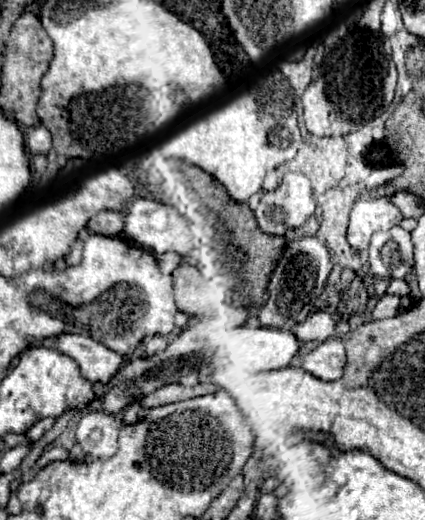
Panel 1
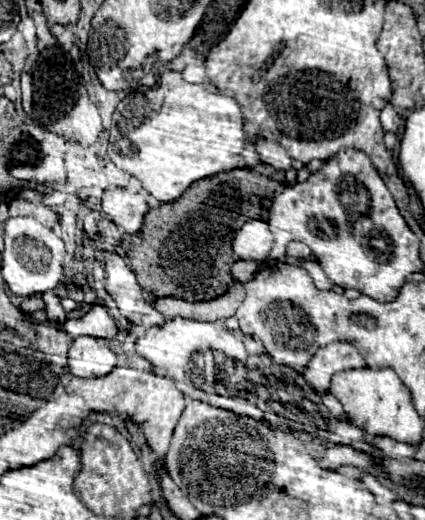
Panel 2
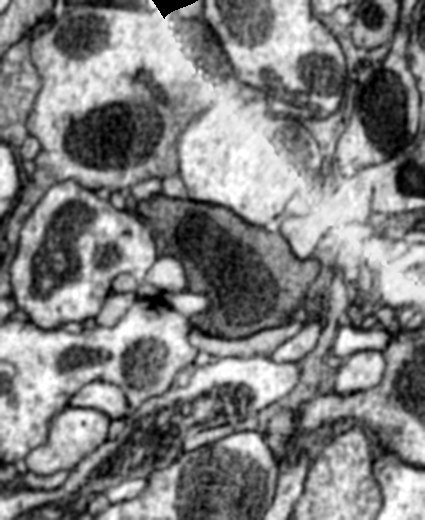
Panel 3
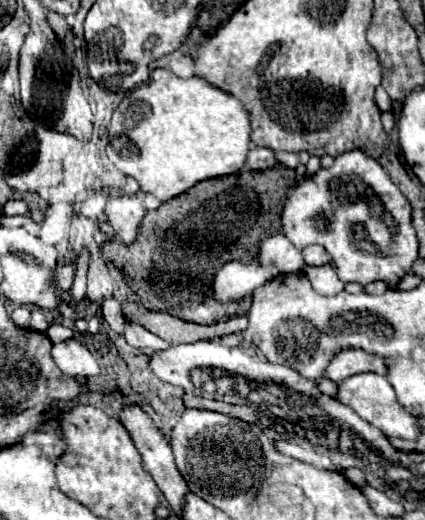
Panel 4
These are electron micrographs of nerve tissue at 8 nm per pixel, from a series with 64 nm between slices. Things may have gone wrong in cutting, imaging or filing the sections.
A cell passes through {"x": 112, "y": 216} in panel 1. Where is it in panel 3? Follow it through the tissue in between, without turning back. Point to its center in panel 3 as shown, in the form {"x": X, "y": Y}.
{"x": 122, "y": 284}

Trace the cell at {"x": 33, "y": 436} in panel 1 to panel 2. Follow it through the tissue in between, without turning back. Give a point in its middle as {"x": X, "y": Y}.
{"x": 390, "y": 448}

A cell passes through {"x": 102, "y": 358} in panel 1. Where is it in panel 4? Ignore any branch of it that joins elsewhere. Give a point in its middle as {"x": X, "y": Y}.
{"x": 355, "y": 361}

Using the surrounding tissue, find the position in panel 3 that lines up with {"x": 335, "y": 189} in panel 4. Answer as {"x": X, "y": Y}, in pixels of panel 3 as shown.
{"x": 95, "y": 219}

